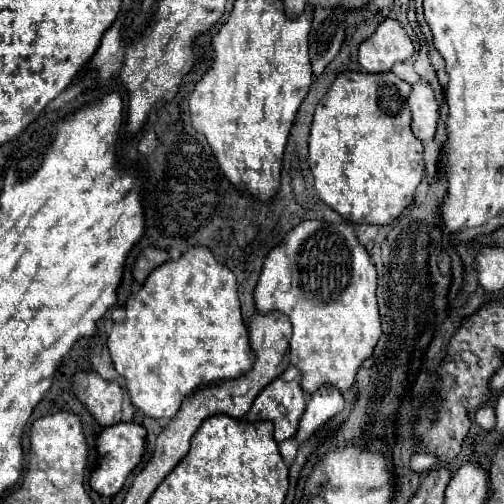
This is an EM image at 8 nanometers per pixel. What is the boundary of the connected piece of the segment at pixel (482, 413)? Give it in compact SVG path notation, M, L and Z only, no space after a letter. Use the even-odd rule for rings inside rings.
M484 405L484 407L480 407L478 411L476 411L476 423L478 423L478 427L482 429L482 431L492 431L494 429L494 425L496 425L496 413L494 413L494 407L492 405Z

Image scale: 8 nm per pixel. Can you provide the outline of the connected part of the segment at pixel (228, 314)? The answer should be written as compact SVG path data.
M192 247L178 261L160 265L148 275L142 289L126 301L126 321L114 323L108 335L108 349L116 371L126 379L134 407L152 419L172 419L182 399L196 387L220 379L234 379L252 369L254 355L240 313L234 273L218 263L208 247Z

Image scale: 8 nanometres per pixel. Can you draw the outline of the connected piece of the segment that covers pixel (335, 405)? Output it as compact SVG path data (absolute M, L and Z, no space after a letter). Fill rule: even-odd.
M320 387L320 391L316 391L316 395L310 395L308 399L296 439L298 441L308 439L318 427L322 427L334 415L338 415L342 407L344 407L342 391L336 391L334 387Z

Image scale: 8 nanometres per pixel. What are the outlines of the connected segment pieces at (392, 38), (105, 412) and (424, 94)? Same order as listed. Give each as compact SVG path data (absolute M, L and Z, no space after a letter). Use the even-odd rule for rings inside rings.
M386 19L370 39L360 45L358 61L368 73L382 73L394 63L414 55L414 45L396 19Z
M78 373L74 375L74 395L80 403L94 415L102 425L116 425L122 421L122 399L124 391L118 383L102 379L98 373Z
M420 79L412 83L408 97L408 107L412 111L412 131L418 139L428 141L434 137L438 127L438 101L434 89L428 81Z

